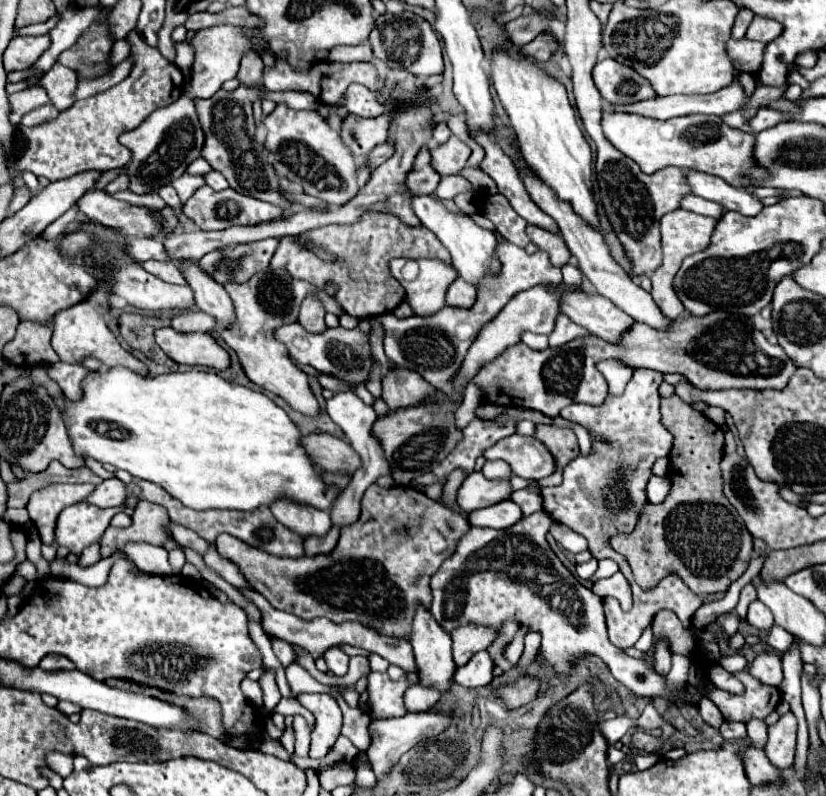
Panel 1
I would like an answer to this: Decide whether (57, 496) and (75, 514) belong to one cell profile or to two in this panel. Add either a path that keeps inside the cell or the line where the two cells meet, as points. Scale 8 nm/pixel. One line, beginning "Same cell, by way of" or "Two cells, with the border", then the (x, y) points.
Two cells, with the border (55, 544), (55, 528), (56, 521), (58, 520), (58, 515), (60, 515), (60, 513), (66, 507), (74, 505), (74, 503), (79, 503), (86, 500)

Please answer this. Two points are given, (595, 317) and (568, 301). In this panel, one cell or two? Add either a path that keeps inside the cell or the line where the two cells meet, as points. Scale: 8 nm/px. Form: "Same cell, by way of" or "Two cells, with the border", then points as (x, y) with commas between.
Same cell, by way of (582, 312)

